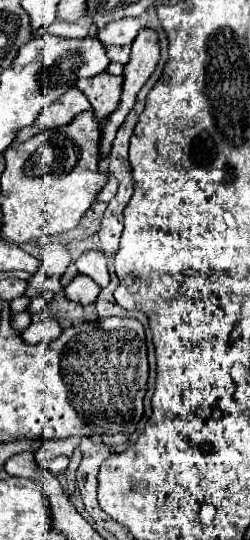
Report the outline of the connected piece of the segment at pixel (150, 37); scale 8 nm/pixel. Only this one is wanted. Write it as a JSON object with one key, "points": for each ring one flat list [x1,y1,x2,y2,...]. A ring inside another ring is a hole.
{"points":[[141,29,131,45,131,59,123,69,123,91,119,105,115,113,111,113,105,121,101,121,101,141,99,141,99,157,105,159,111,149,111,141,115,139,115,133,119,125,125,121,127,113,131,111,131,105,135,103,135,97,139,89,145,85,145,81,151,77,159,63,159,41,157,35,149,29]]}

